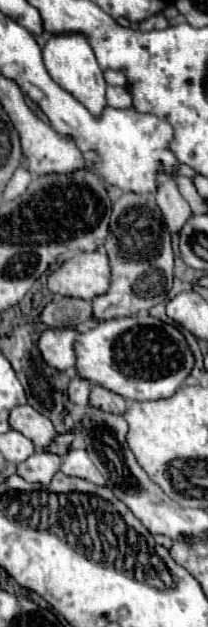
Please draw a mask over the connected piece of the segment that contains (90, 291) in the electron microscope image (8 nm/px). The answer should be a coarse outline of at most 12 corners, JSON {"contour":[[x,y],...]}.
{"contour":[[82,252],[62,262],[48,288],[92,300],[110,286],[106,254]]}

